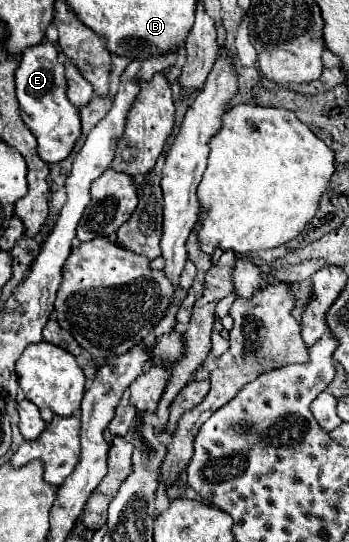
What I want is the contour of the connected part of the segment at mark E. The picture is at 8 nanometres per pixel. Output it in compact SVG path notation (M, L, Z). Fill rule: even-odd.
M42 41L22 51L20 65L16 69L16 97L20 101L22 119L38 139L38 155L46 163L58 163L70 155L74 143L82 133L78 107L84 107L92 99L92 85L82 77L78 67L74 67L74 63L70 63L68 59L64 61L66 67L64 73L58 55L60 51L54 43ZM66 87L68 87L68 99L72 103L66 99Z

